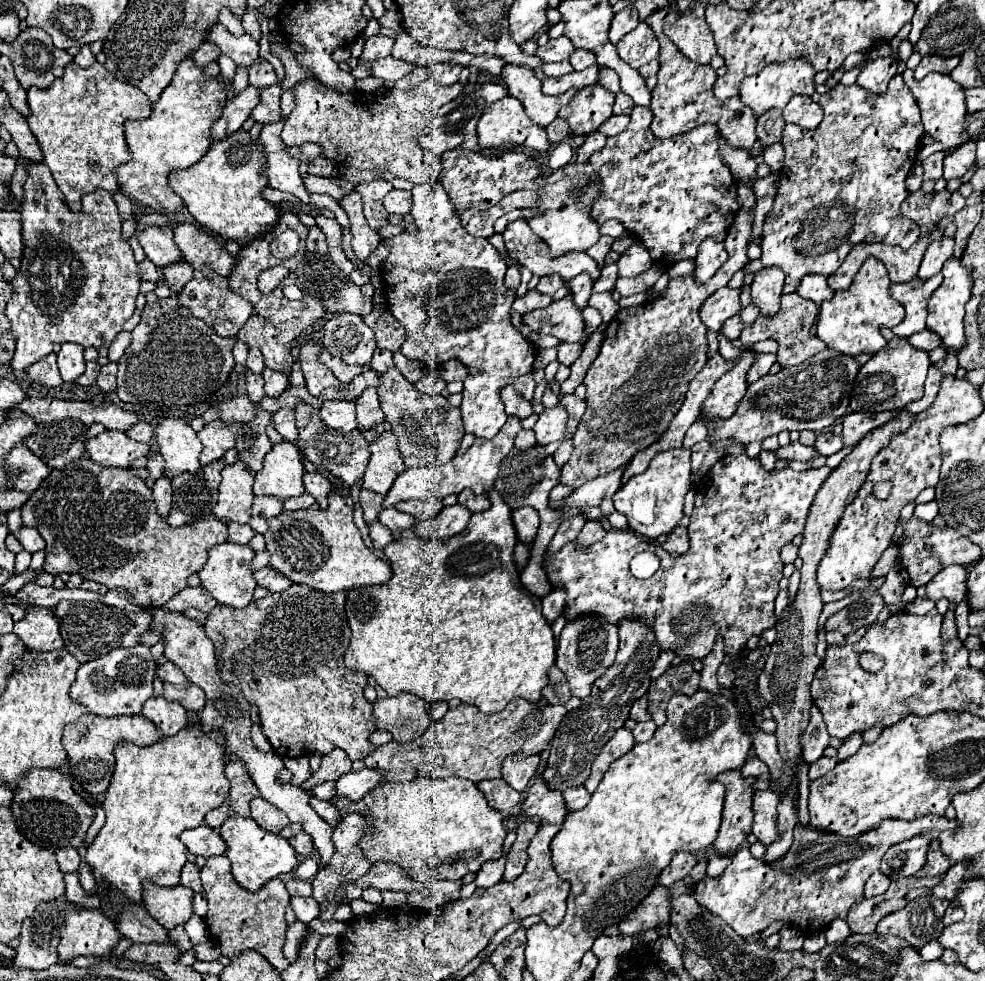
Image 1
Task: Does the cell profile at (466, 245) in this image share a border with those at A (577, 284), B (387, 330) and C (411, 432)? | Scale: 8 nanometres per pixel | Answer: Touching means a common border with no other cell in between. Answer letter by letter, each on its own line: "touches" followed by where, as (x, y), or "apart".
A: apart
B: touches (399, 323)
C: touches (462, 420)

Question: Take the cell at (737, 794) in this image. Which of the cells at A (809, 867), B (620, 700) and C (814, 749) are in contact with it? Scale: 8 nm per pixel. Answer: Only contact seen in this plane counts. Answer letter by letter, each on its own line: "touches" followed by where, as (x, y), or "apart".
A: touches (738, 849)
B: apart
C: apart

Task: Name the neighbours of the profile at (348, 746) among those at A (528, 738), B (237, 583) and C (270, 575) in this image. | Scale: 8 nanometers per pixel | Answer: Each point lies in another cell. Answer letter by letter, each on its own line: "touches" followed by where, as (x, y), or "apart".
A: touches (369, 754)
B: touches (236, 607)
C: touches (281, 591)

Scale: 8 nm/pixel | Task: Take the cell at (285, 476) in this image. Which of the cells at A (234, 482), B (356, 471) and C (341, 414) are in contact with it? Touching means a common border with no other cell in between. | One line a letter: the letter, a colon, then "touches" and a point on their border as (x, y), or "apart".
A: touches (252, 485)
B: touches (299, 449)
C: apart

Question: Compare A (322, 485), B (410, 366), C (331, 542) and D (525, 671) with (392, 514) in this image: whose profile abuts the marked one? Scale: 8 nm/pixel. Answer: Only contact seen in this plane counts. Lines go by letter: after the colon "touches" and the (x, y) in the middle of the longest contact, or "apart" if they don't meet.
A: apart
B: apart
C: apart
D: touches (402, 531)

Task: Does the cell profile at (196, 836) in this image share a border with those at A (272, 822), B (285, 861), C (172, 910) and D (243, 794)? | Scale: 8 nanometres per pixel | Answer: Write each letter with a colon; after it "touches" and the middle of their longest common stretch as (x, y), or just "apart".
A: apart
B: touches (223, 841)
C: apart
D: touches (211, 827)

